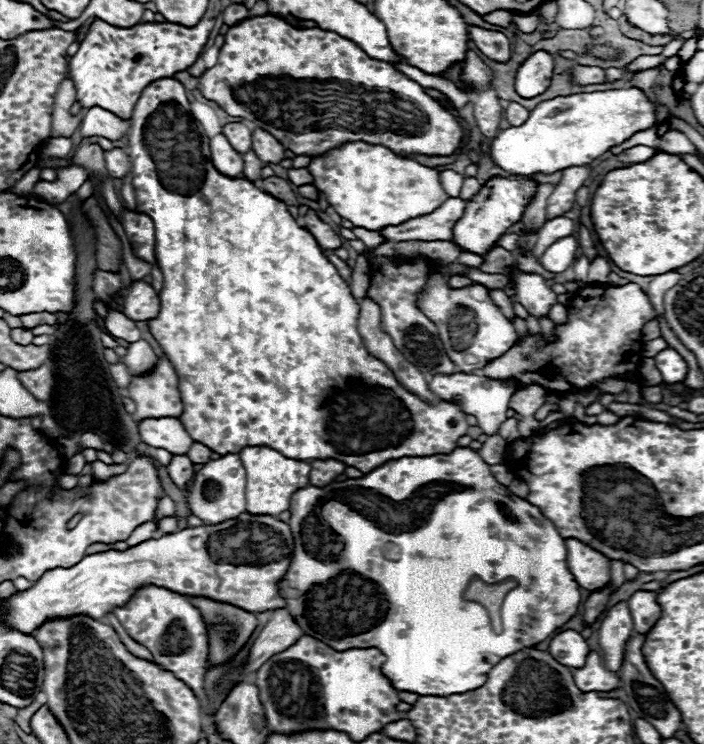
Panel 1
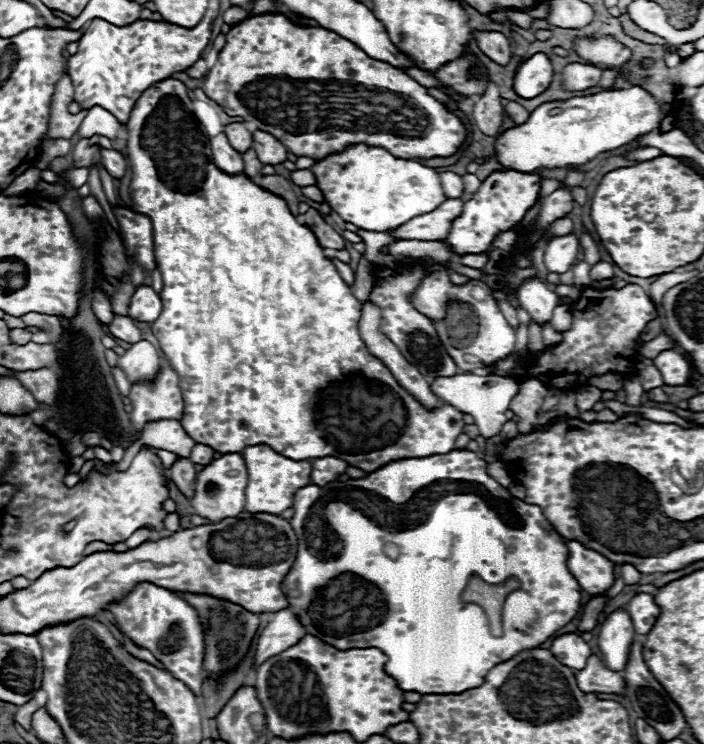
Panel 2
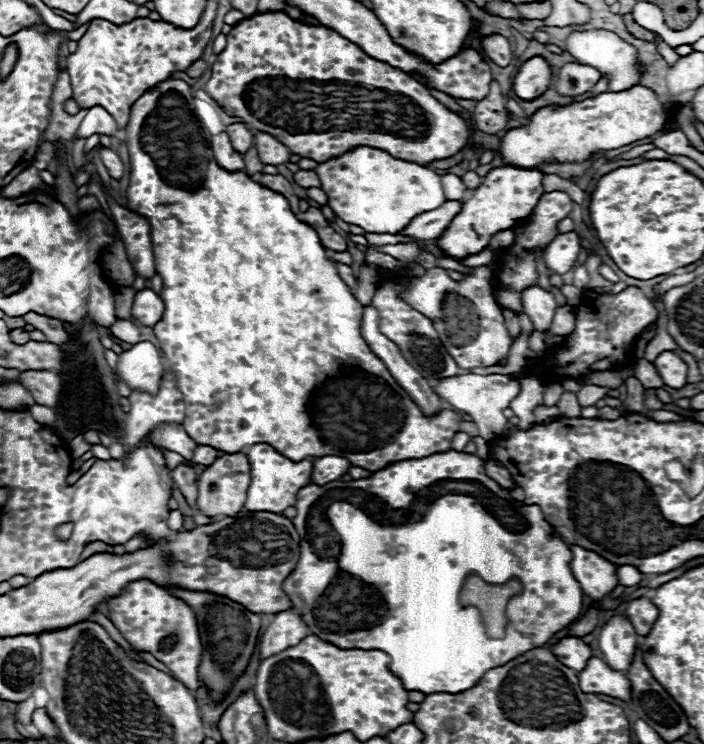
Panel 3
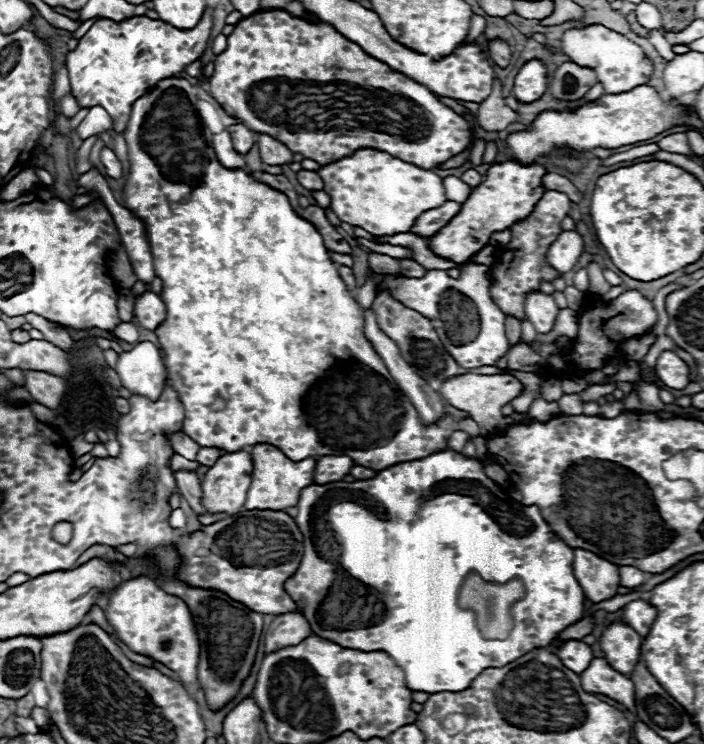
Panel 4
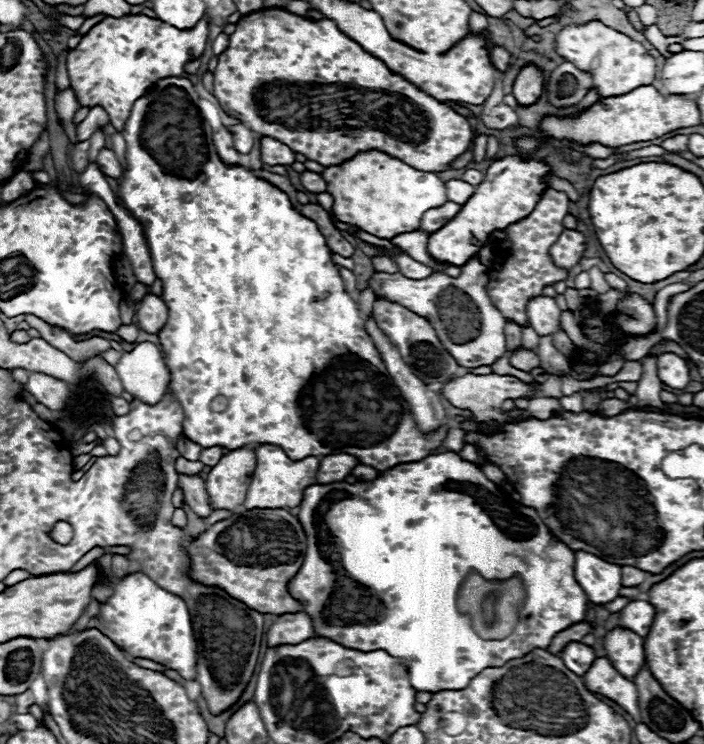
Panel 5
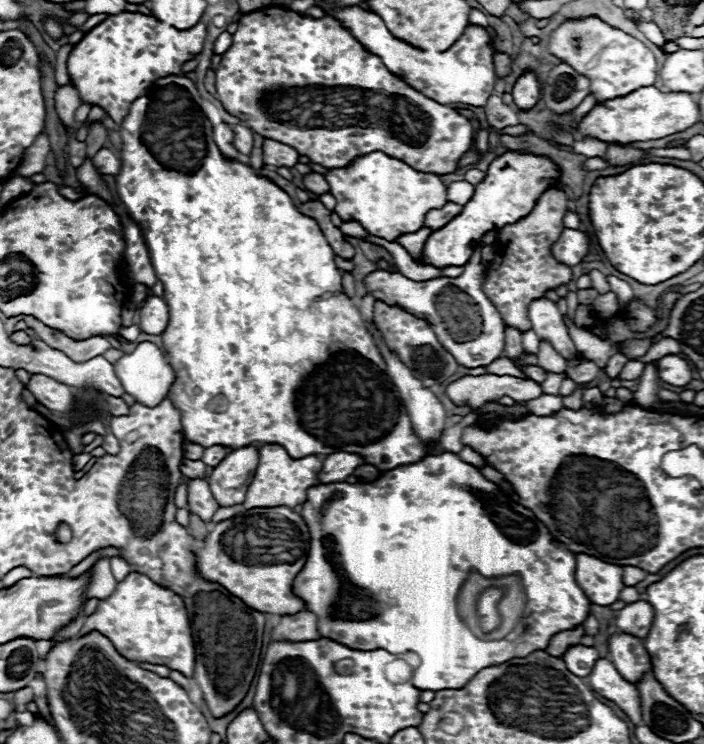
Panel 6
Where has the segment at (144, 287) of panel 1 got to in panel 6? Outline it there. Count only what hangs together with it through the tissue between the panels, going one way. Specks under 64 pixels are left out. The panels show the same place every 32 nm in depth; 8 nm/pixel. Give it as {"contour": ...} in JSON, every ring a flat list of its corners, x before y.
{"contour":[[148,296,140,306,140,328,146,334,162,334,168,324,168,306,158,296]]}

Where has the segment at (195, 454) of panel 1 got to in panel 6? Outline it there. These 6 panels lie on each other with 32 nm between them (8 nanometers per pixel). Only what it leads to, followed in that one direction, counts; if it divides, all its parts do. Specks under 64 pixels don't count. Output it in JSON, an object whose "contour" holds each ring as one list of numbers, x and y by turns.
{"contour":[[210,446,210,448,204,448,204,454,202,454,202,462,206,466,216,466,220,464,220,460,228,454,228,450,224,446]]}

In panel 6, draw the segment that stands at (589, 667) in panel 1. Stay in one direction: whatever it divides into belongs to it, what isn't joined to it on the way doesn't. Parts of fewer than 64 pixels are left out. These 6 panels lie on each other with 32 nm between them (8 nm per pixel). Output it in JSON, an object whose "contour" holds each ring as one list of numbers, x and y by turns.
{"contour":[[600,658,596,660,592,672,586,676,590,682,590,688,598,692,600,696,612,700,616,706,620,706,634,724,642,722,640,714,640,694,636,686,628,680,624,680,618,670,612,666,610,660]]}

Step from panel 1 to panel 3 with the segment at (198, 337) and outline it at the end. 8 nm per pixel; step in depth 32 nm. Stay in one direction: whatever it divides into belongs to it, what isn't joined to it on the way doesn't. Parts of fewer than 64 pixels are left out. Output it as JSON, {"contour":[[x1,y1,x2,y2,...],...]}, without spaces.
{"contour":[[184,80,158,82,154,88,146,90,140,100,134,102,132,114,126,126,126,146,130,154,130,184,126,190,128,208,140,216,150,220,152,230,152,250,156,272,162,276,164,288,160,298,164,302,164,314,154,324,154,334,160,342,164,358,168,360,166,366,176,374,178,390,182,392,182,400,186,406,184,416,184,430,196,442,212,442,212,436,218,436,216,430,204,426,232,426,232,452,242,452,246,446,254,444,270,444,286,458,298,462,306,458,322,458,322,456,340,456,350,460,352,466,360,466,368,472,376,472,392,462,410,460,410,458,424,458,438,452,452,450,452,438,460,432,462,418,452,408,442,408,434,416,424,416,418,404,398,386,392,378,384,362,370,352,368,344,360,334,360,320,362,320,362,304,354,298,352,290,342,282,338,276,336,264,326,256,324,246,320,244,318,234,312,226,300,222,282,194,276,194,260,184,256,184,244,172,226,172,222,170,212,154,210,134,202,128,194,114,194,88,190,88]]}

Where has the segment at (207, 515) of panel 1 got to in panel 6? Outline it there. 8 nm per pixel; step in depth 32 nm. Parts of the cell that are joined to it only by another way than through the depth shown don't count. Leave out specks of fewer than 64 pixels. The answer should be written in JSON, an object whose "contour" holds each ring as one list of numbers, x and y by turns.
{"contour":[[256,446,230,450,226,458,218,466,214,466,212,474,208,476,208,486,220,508,236,506,244,502,256,466,258,466]]}

